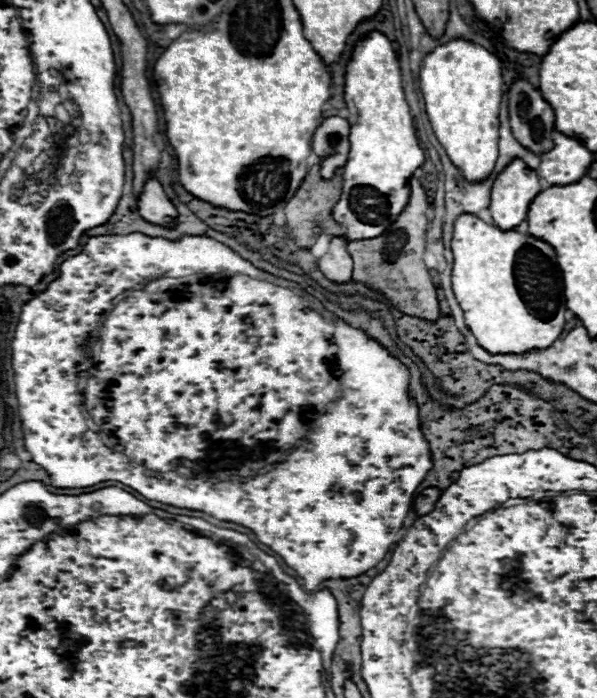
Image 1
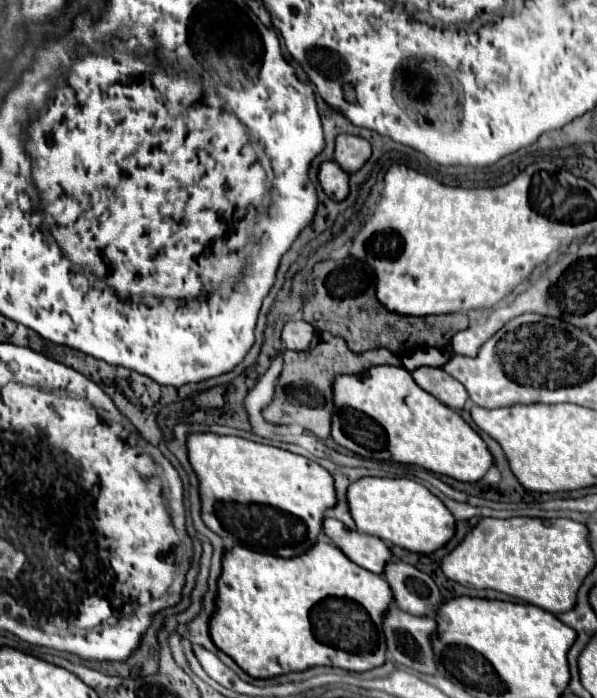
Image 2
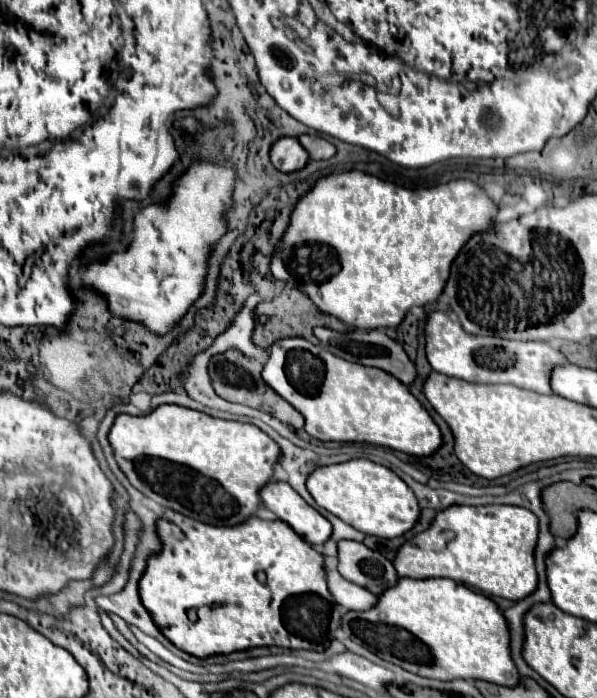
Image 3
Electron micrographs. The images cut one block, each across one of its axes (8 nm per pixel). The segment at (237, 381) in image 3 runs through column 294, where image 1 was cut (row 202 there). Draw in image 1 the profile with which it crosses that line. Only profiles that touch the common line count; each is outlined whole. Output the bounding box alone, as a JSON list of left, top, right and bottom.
[348,178,440,322]

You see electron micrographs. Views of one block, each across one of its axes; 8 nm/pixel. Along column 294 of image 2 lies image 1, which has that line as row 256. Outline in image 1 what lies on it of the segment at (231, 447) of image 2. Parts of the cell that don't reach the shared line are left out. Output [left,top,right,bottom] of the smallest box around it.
[452,214,566,354]

